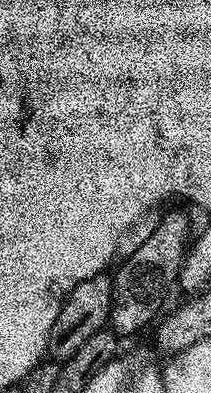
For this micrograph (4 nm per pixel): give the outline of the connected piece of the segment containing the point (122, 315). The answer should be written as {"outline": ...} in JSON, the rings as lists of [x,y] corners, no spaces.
{"outline":[[[175,209],[164,215],[163,222],[128,255],[127,262],[113,273],[109,325],[116,334],[135,333],[138,329],[145,328],[158,315],[159,304],[162,303],[167,288],[176,284],[192,237],[190,215]]]}

